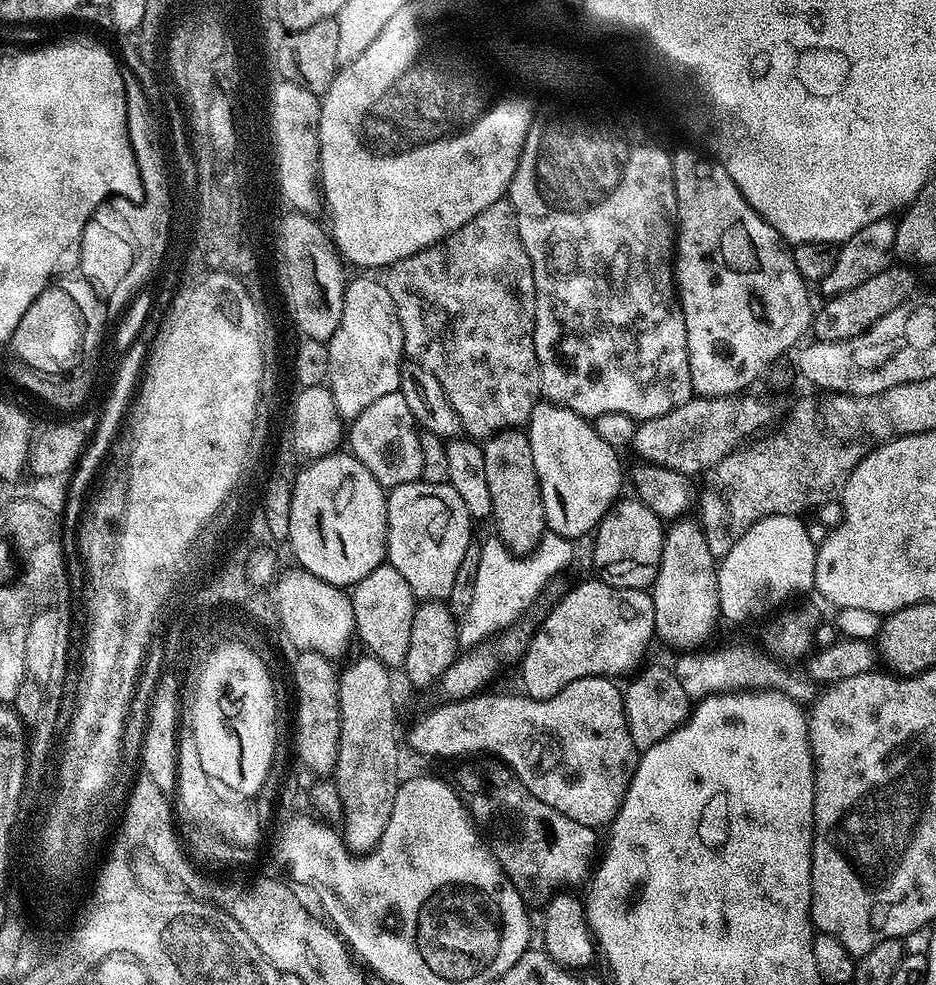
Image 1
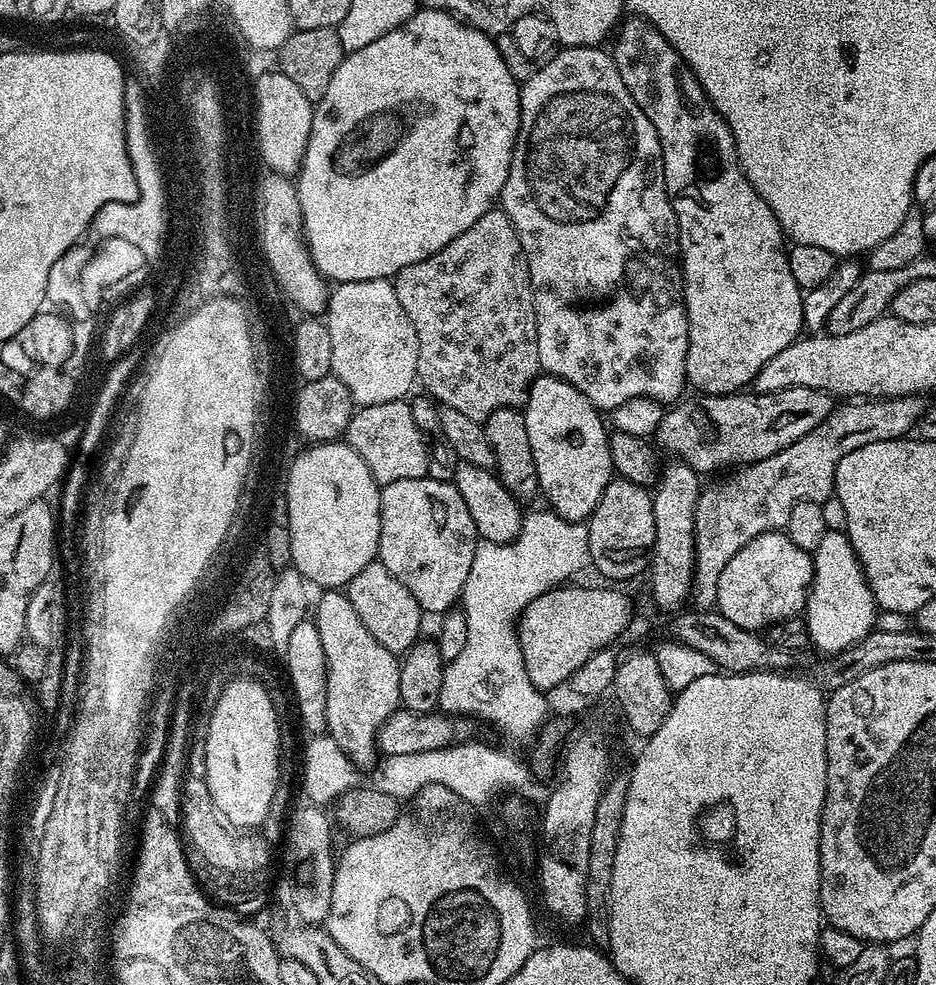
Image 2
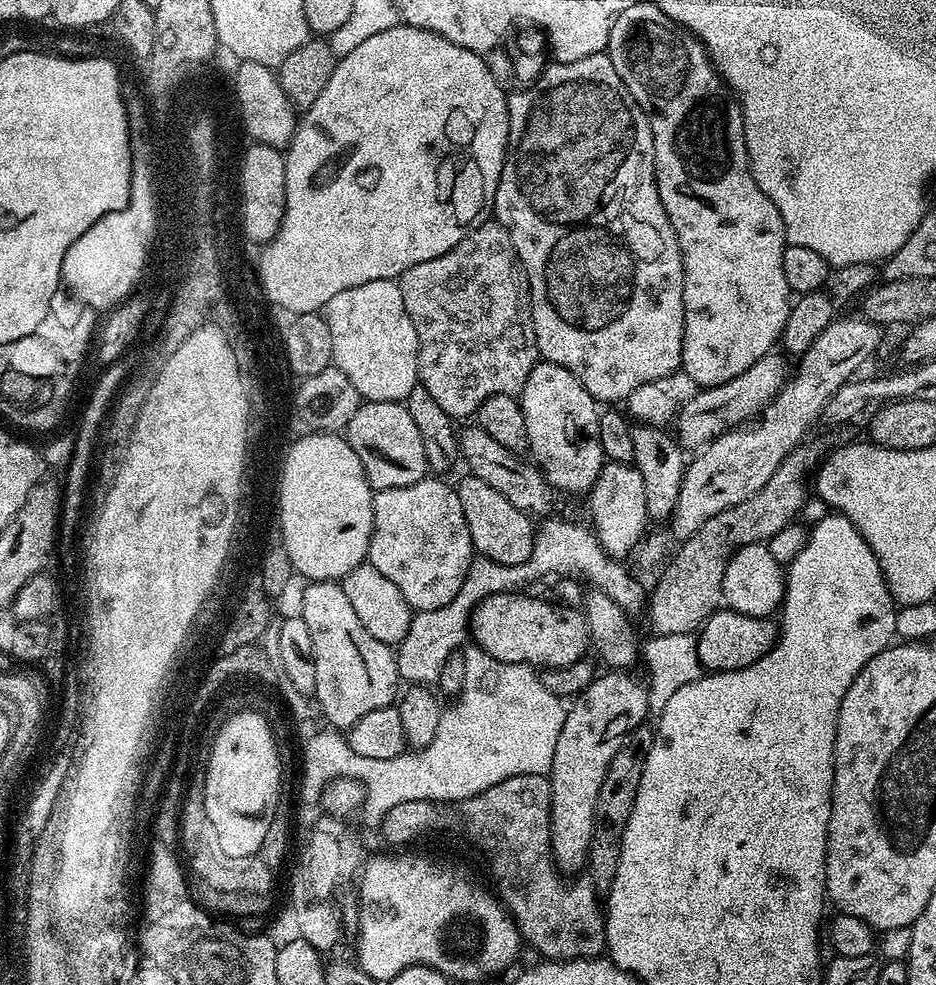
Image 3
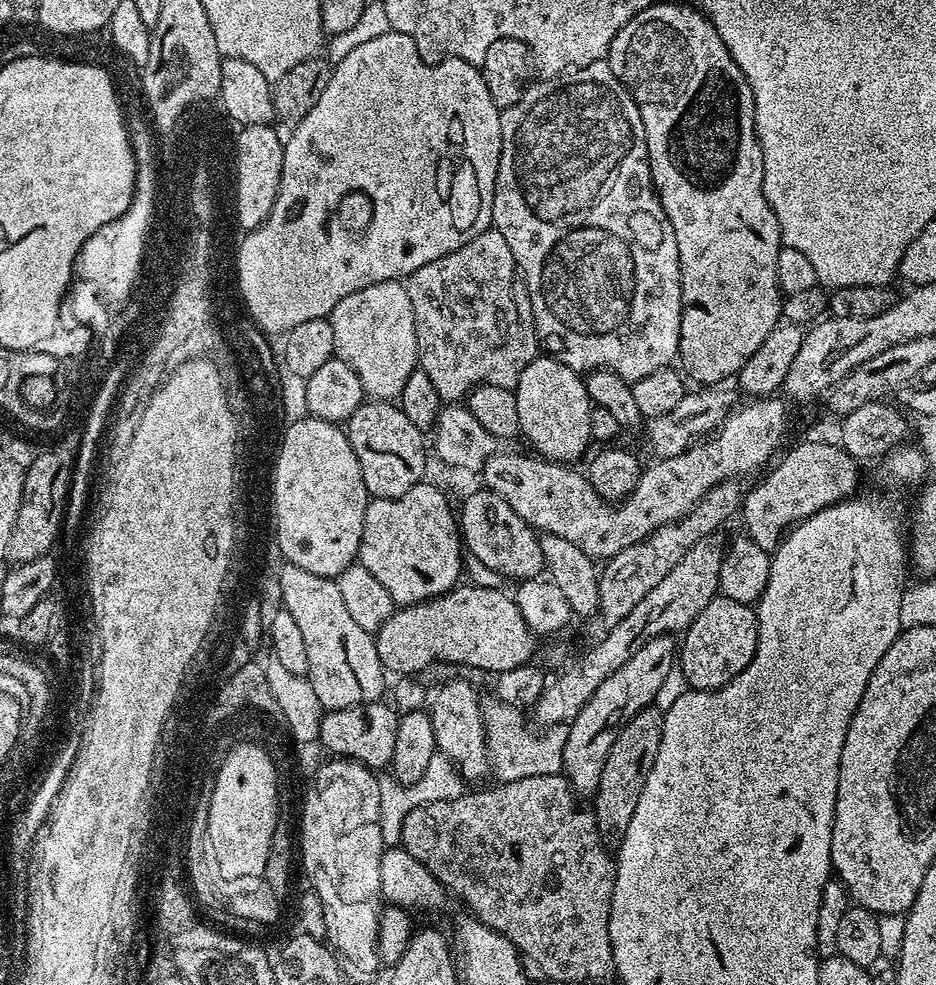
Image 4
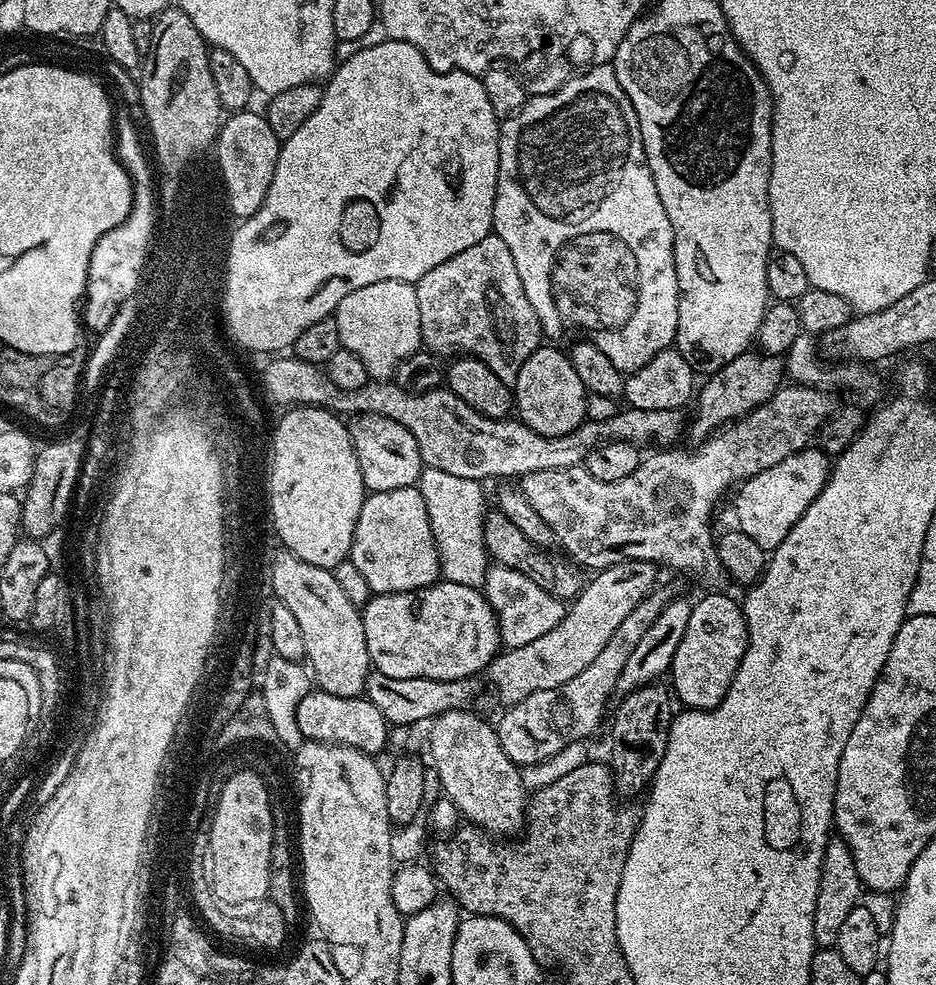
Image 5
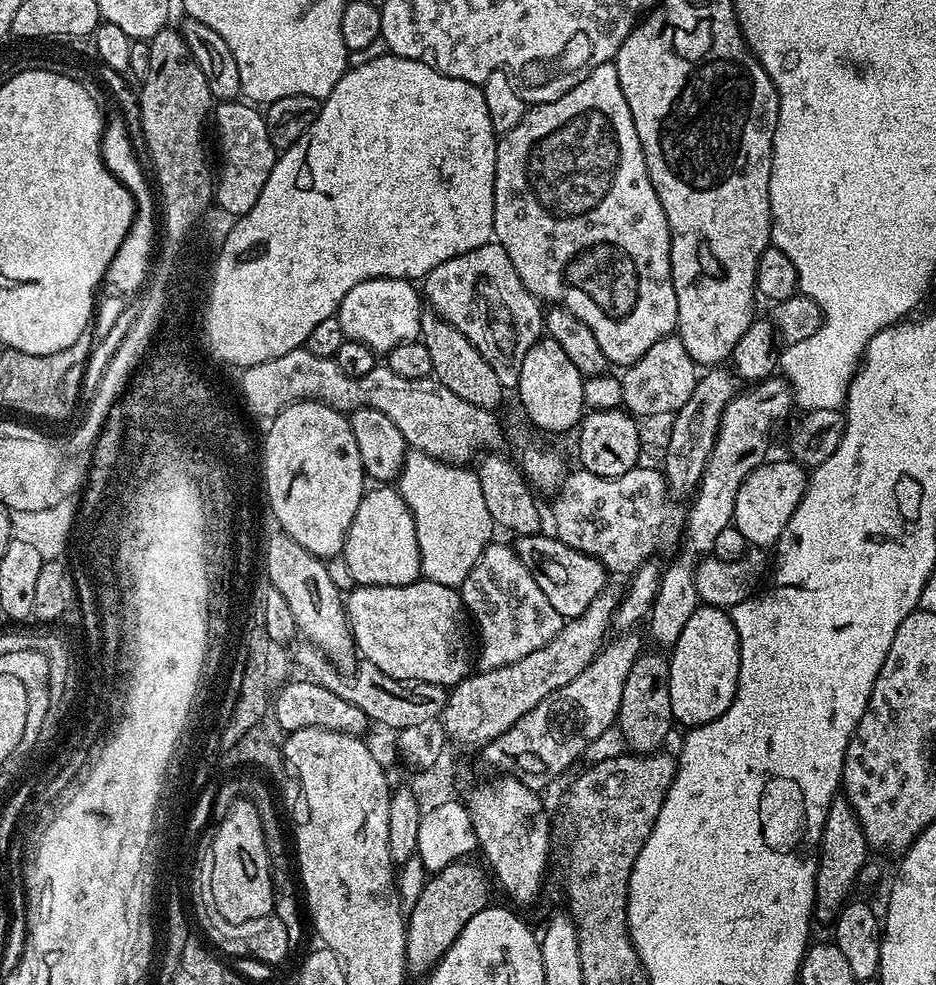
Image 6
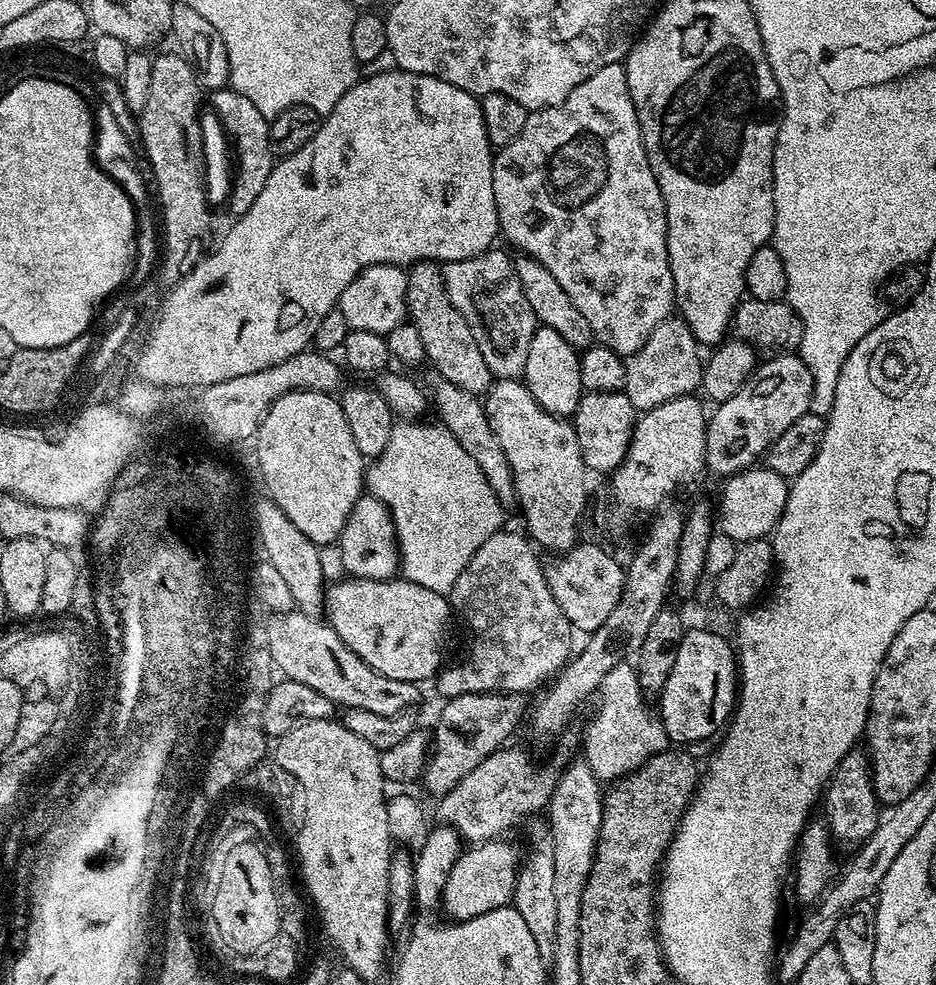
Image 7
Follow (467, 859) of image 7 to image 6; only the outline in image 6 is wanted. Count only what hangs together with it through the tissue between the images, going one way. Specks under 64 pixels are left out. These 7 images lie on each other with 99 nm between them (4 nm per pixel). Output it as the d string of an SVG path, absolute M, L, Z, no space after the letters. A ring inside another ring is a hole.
M453 862L447 864L441 872L429 875L427 877L428 881L424 884L424 889L416 896L416 905L410 908L410 911L407 913L406 927L408 930L408 937L406 938L406 954L408 955L409 969L431 969L432 965L437 964L437 962L444 957L446 950L450 950L454 938L458 938L458 934L466 926L466 922L470 922L470 918L474 918L474 914L483 912L485 908L489 907L489 873L485 871L483 867L480 869L476 864L464 863L468 862Z

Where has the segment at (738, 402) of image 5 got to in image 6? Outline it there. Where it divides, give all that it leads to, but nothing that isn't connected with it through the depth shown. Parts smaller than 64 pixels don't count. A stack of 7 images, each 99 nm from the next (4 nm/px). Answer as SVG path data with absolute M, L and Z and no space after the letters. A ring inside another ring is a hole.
M712 366L705 372L708 373L705 376L703 373L697 379L694 394L690 394L686 406L678 409L670 420L672 429L668 432L668 453L664 456L662 471L673 493L691 493L700 485L700 479L706 470L706 462L710 458L710 450L714 450L722 414L738 391L737 377L727 367Z

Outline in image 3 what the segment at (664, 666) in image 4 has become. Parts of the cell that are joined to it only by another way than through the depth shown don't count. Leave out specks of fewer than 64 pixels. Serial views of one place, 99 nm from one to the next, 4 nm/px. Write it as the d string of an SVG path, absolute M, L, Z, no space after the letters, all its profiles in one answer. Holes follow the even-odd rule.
M608 670L605 676L597 675L590 686L571 701L564 714L562 734L558 734L558 746L554 746L554 762L550 773L552 786L552 860L564 874L576 874L588 862L590 830L594 830L594 806L598 802L598 790L602 790L602 778L610 766L610 758L618 754L622 742L635 728L645 723L648 711L648 690L643 679L635 680L624 670Z

